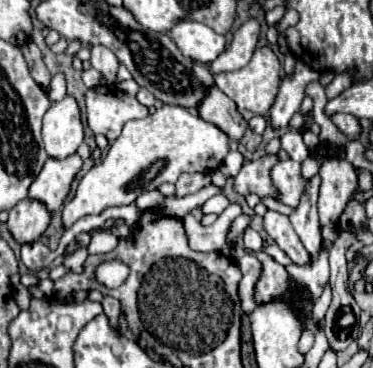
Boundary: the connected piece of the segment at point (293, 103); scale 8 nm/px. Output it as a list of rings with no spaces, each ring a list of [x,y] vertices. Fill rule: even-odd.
[[[297,62],[295,76],[293,78],[285,78],[281,82],[281,88],[279,88],[279,94],[275,98],[275,104],[269,110],[271,128],[279,130],[279,128],[285,128],[289,124],[291,116],[295,112],[299,112],[299,108],[301,108],[301,100],[305,96],[303,88],[311,80],[319,80],[319,74],[315,70],[311,70],[309,66],[305,66],[303,62]]]

